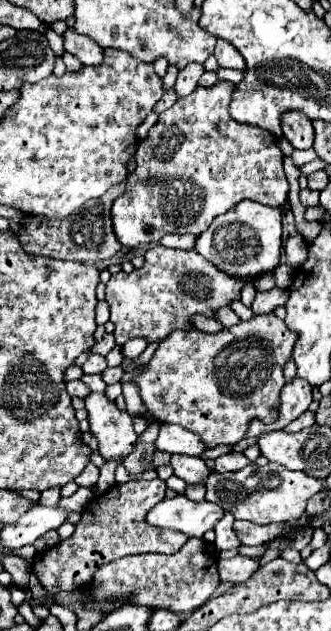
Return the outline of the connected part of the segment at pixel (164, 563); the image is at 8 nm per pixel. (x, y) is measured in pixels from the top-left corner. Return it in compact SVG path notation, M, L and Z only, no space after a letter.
M190 538L180 548L180 552L176 552L172 556L166 556L166 554L136 554L136 556L126 556L126 558L120 558L120 560L106 564L104 568L100 568L96 572L94 582L92 582L92 592L94 592L94 598L106 600L106 602L110 602L114 596L130 596L132 604L166 608L166 610L172 610L172 612L194 612L196 608L206 604L206 600L212 598L214 588L218 588L218 584L220 584L220 580L218 580L216 560L206 552L206 542Z

